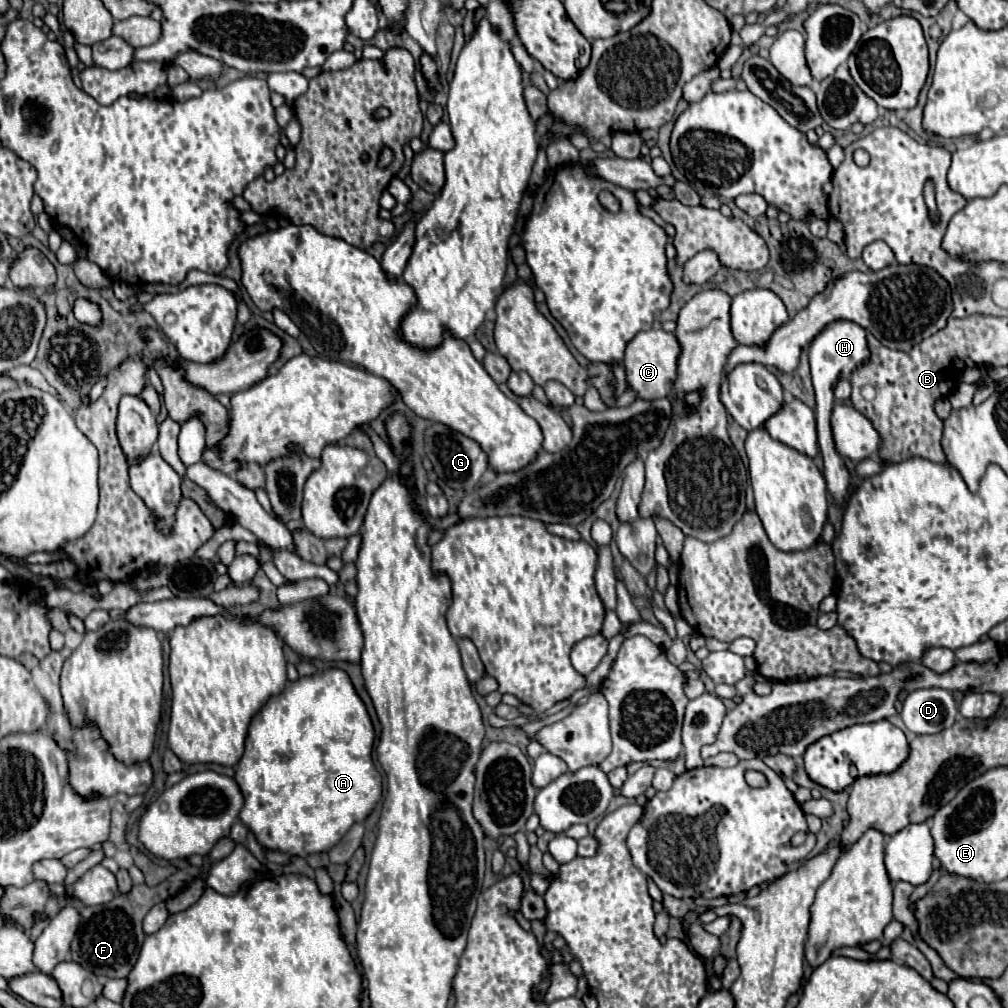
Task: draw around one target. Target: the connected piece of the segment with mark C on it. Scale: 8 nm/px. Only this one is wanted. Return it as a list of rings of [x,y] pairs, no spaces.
[[[651,328],[647,332],[635,334],[635,340],[627,344],[627,352],[623,356],[627,388],[633,390],[641,400],[659,400],[667,396],[673,388],[679,352],[681,352],[679,342],[671,332],[665,332],[661,328]]]

